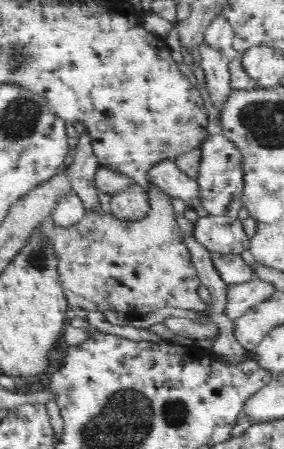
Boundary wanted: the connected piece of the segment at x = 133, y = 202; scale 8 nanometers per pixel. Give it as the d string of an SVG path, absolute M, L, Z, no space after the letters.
M136 182L111 195L109 212L119 219L143 219L149 211L149 194Z

